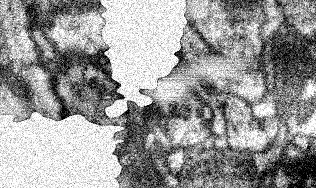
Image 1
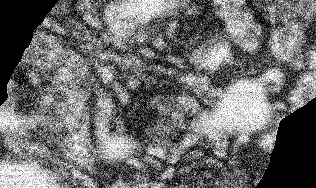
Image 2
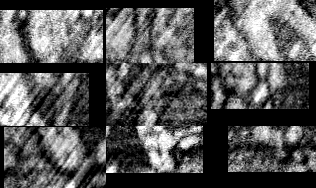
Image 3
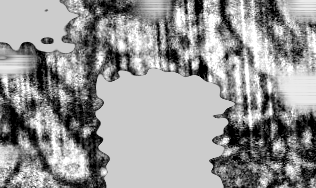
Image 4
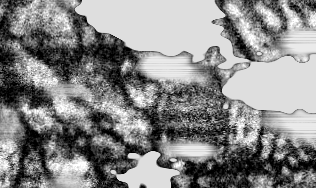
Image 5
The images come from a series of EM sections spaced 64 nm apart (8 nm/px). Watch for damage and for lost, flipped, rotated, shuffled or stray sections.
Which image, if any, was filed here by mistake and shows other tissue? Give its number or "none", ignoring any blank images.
none

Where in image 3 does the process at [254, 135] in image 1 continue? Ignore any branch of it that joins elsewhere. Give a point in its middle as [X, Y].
[270, 133]

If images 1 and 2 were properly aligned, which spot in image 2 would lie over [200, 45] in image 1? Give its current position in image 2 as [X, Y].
[93, 104]

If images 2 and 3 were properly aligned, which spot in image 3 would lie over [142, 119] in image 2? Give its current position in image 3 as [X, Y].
[183, 94]

